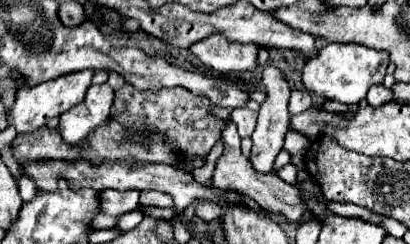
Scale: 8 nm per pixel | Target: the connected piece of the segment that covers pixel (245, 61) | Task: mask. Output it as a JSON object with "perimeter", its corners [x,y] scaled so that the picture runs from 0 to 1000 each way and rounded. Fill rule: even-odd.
{"perimeter":[[[515,143],[505,160],[490,160],[471,176],[461,201],[471,225],[485,234],[495,266],[544,307],[617,283],[627,266],[627,217],[632,217],[627,184],[563,176],[544,143]]]}

